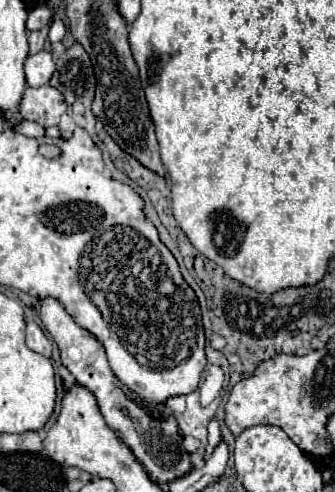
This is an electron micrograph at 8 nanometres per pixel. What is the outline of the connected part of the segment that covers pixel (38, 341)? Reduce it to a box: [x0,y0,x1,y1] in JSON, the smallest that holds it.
[27,321,51,357]

